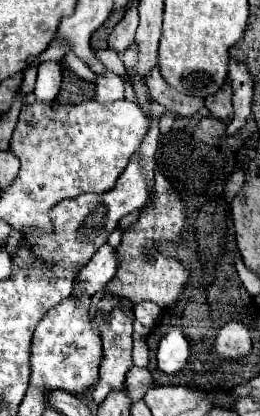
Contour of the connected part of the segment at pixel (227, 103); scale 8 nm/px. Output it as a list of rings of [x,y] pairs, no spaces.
[[[224,83],[218,89],[218,93],[206,97],[204,105],[206,105],[206,109],[214,117],[218,117],[224,125],[228,125],[232,121],[232,115],[234,115],[234,111],[232,111],[232,87],[230,87],[230,83]]]

